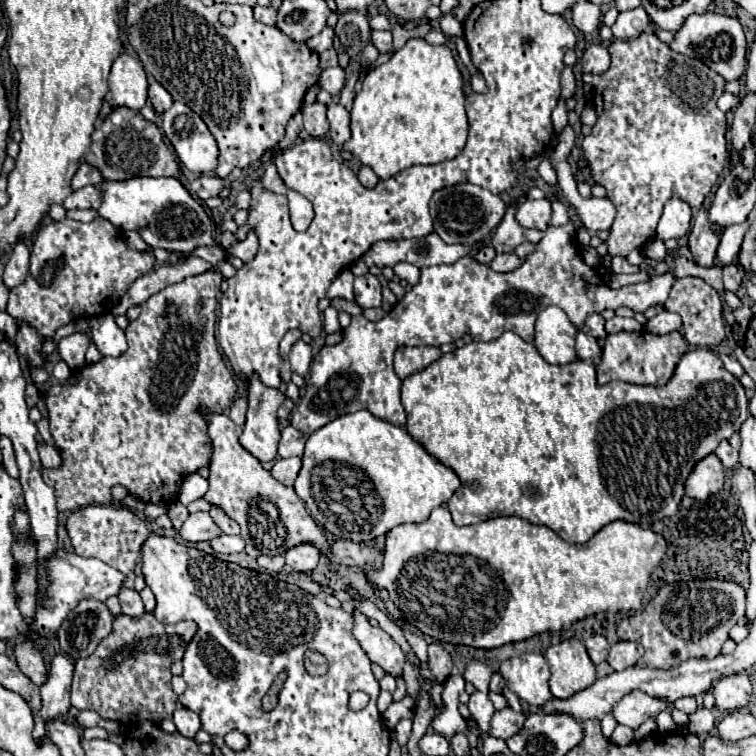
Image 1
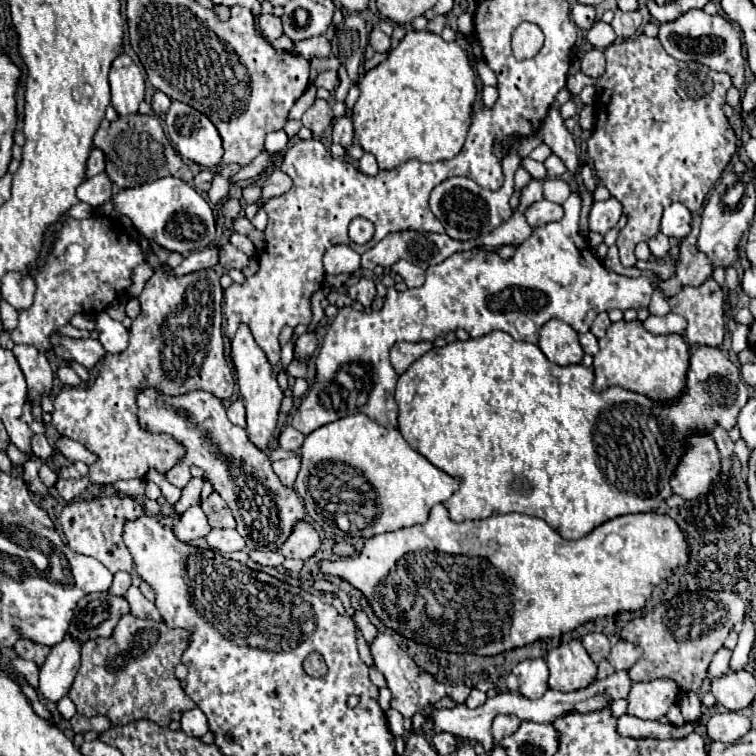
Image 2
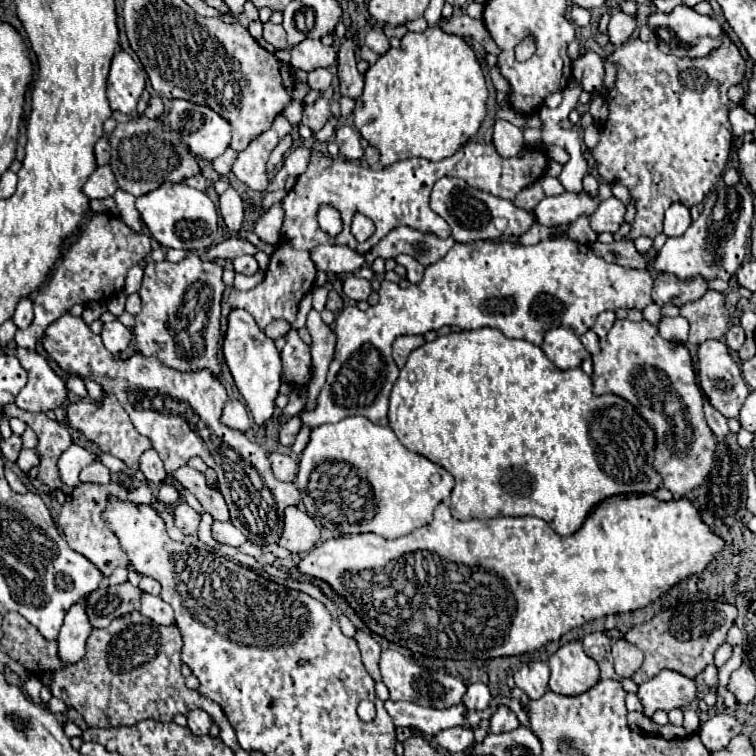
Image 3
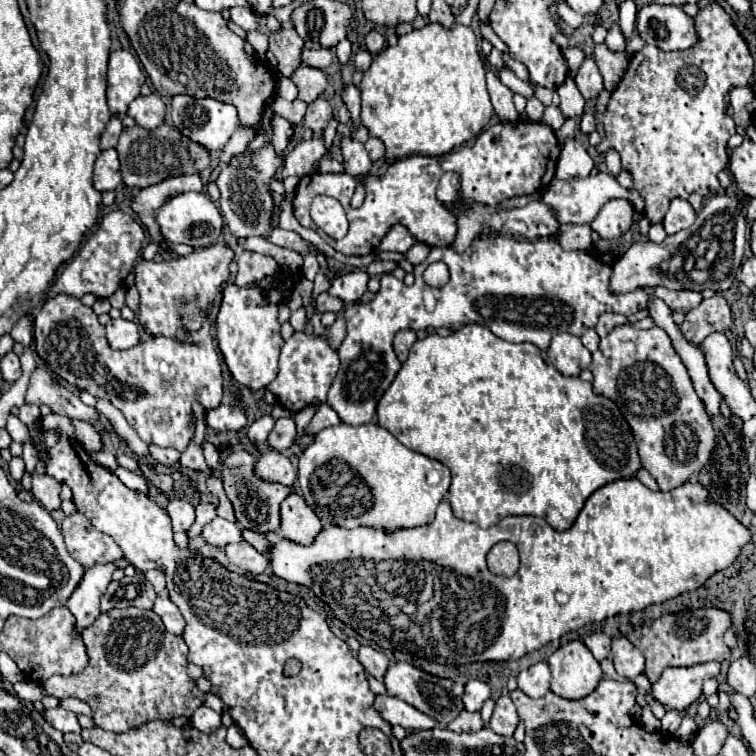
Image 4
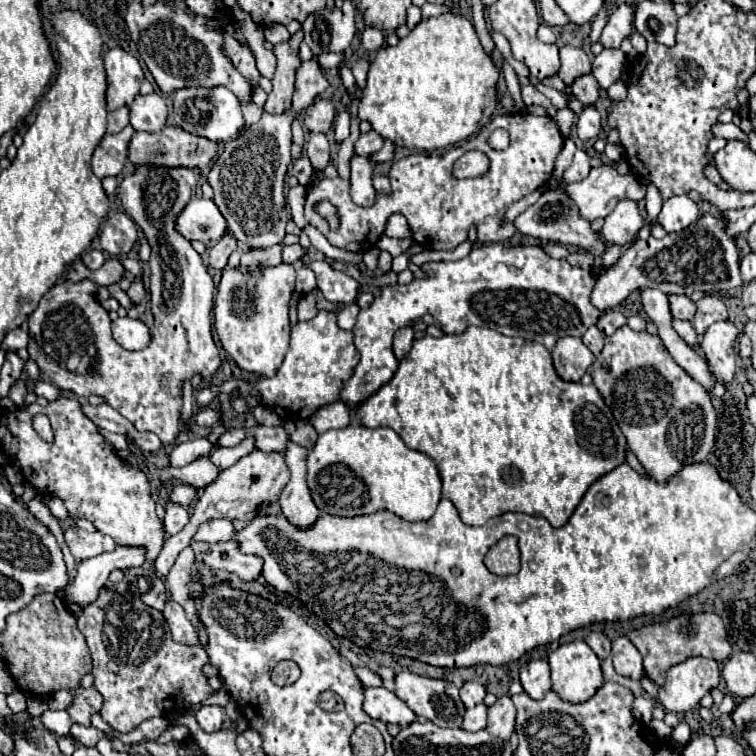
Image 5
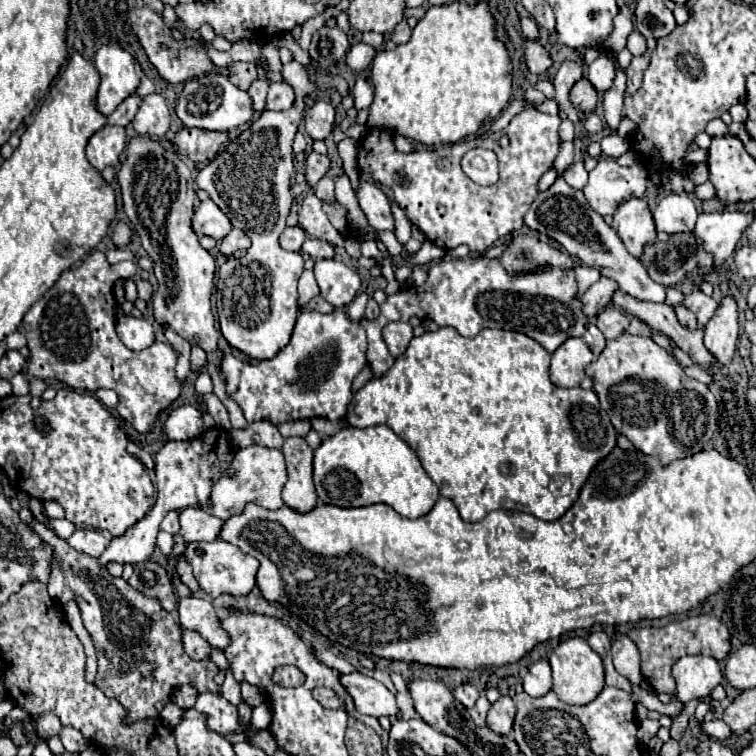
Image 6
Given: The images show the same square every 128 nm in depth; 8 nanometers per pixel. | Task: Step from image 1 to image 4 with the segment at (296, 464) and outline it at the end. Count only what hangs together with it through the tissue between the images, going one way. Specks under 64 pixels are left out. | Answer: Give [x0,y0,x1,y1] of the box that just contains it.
[256,450,296,488]

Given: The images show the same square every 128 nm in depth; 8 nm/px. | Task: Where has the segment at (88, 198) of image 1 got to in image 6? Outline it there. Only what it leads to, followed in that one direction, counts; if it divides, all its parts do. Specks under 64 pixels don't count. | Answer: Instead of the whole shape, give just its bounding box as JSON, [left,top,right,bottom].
[86,124,128,170]

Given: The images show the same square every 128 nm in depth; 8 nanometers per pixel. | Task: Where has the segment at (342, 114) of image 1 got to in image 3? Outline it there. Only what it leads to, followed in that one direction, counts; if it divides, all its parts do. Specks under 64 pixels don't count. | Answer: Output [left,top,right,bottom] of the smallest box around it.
[334,124,364,160]

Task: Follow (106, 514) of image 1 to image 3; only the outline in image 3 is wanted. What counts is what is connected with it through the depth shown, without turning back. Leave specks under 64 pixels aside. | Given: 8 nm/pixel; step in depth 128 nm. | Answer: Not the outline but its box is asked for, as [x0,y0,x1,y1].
[58,482,154,576]

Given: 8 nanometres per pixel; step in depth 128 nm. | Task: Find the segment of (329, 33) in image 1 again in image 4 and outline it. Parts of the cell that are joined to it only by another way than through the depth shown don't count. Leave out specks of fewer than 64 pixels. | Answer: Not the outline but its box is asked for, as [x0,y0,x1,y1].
[302,48,334,70]

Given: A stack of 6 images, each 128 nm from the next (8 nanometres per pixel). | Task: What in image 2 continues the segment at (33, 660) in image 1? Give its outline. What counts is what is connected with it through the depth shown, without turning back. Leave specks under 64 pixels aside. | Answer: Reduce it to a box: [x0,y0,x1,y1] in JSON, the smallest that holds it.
[10,658,40,688]

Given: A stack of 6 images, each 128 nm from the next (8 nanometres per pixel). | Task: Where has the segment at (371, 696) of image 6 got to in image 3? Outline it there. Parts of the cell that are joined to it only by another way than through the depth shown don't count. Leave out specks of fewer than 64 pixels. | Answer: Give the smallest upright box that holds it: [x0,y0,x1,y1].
[384,700,496,736]

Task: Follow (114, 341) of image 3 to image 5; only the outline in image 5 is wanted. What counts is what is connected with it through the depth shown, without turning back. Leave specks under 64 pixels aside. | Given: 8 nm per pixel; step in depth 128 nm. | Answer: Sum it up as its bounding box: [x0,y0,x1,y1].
[112,318,150,350]

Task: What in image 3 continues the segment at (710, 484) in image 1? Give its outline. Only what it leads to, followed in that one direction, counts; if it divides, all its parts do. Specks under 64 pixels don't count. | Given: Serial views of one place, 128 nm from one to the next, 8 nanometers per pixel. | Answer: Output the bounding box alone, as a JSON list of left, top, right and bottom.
[592,320,716,498]

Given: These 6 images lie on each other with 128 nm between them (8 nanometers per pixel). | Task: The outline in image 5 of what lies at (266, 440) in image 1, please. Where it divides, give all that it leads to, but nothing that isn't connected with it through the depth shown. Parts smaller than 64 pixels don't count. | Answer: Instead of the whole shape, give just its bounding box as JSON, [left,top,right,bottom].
[214,262,296,376]

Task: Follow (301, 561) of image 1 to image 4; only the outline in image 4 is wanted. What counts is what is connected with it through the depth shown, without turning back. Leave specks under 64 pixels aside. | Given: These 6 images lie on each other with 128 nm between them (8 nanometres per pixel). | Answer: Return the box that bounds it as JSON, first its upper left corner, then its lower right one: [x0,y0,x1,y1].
[278,492,322,544]

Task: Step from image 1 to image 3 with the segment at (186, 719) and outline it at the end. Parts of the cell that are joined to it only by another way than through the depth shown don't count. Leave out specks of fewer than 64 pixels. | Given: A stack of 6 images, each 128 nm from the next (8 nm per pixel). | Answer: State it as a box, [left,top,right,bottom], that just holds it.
[188,710,212,736]

